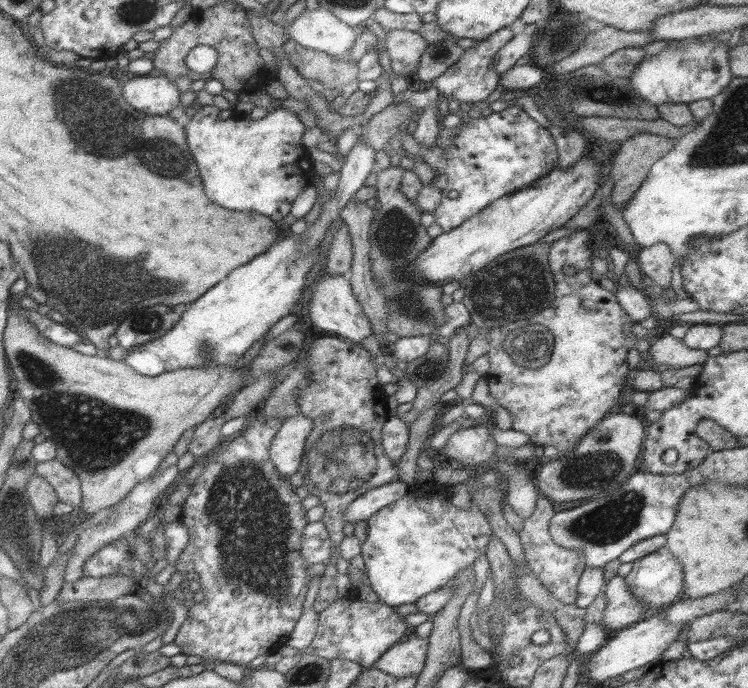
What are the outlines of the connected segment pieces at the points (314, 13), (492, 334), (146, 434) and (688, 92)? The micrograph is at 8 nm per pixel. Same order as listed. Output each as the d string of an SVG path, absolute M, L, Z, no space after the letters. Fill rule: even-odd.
M320 7L313 10L305 8L285 29L288 38L299 46L342 59L349 54L359 33Z
M575 229L569 236L549 244L549 268L554 278L554 297L548 309L540 310L535 316L525 320L504 322L493 327L483 338L487 344L489 368L485 374L489 387L489 396L510 414L511 429L527 434L527 438L537 446L555 446L557 457L570 453L582 436L589 432L597 422L607 416L619 399L623 380L630 372L625 356L633 348L636 337L631 333L632 318L621 308L616 296L601 287L590 275L591 250L588 249L589 233L587 229ZM564 266L573 266L577 271L573 275L563 275ZM528 324L543 325L553 338L551 354L547 363L537 368L525 368L511 362L510 355L505 351L505 340L509 331Z
M15 294L7 299L8 313L2 332L2 345L11 374L14 395L30 410L31 421L38 424L41 434L56 444L56 459L79 479L81 510L86 516L118 504L136 484L145 482L158 469L166 454L173 450L181 433L195 428L210 417L224 397L232 396L248 383L246 369L233 371L233 366L217 368L185 368L147 377L135 372L125 361L102 356L85 355L47 340L37 327L11 305L18 303Z
M700 38L685 40L683 47L663 47L657 55L644 58L628 78L638 97L643 98L651 106L661 103L689 103L703 98L711 99L725 90L731 82L728 63L728 48L725 42L713 39L699 41Z

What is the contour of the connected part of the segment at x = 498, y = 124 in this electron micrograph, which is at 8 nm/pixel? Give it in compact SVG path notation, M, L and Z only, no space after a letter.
M507 107L498 112L486 111L475 119L468 118L463 112L459 129L452 142L443 149L447 166L441 172L446 175L447 182L441 191L438 207L431 212L442 232L459 226L466 218L477 214L500 196L525 188L545 177L557 163L556 145L549 130L539 126L520 107Z

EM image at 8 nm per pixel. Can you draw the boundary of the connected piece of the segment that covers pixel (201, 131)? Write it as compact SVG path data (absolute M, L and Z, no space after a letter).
M201 106L194 112L191 119L183 118L185 140L190 154L197 162L199 176L203 180L203 190L207 198L229 210L255 211L273 221L281 223L281 218L289 214L291 202L297 198L301 188L312 184L315 174L305 147L300 144L300 138L305 132L304 126L297 116L298 111L279 108L268 111L259 120L247 117L219 120L219 110L214 106Z

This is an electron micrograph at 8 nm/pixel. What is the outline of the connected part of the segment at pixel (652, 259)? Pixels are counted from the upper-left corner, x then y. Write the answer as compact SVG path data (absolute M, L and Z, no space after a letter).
M657 242L647 248L641 247L634 259L643 277L650 278L662 289L670 288L671 268L677 261L671 256L671 250L665 244Z

